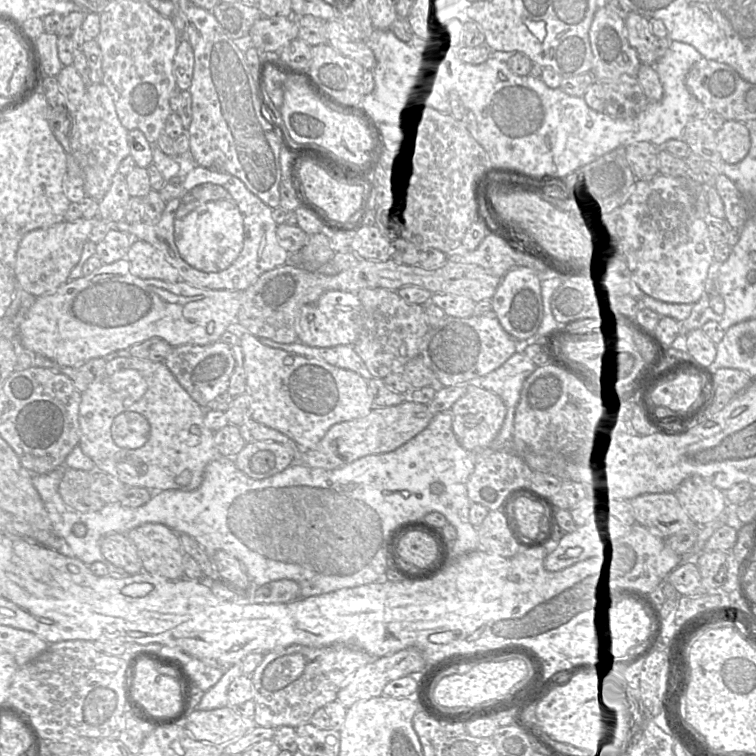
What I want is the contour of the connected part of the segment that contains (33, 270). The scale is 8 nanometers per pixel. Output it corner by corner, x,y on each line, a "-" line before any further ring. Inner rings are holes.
96,217
63,221
51,227
26,233
19,243
13,266
17,287
34,297
40,297
56,291
69,281
70,273
81,258
91,230
99,220
101,219

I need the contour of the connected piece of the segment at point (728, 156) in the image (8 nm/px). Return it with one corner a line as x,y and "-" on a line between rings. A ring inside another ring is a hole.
726,121
716,131
718,151
725,163
742,161
751,147
750,133
746,123

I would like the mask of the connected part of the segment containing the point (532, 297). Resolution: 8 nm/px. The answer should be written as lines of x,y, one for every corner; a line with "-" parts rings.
527,267
510,269
502,278
491,299
492,312
501,327
516,341
532,338
538,331
544,316
541,279
538,273

